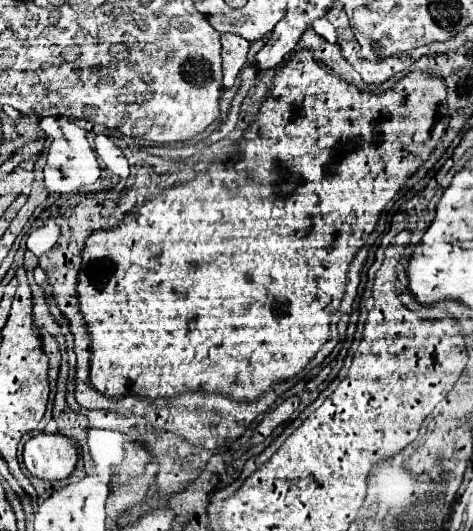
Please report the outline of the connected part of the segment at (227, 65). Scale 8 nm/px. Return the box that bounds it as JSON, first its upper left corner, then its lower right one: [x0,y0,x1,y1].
[221,33,249,89]

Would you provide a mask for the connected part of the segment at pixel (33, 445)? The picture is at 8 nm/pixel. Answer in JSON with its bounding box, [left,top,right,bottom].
[23,433,77,481]

